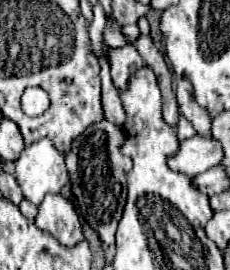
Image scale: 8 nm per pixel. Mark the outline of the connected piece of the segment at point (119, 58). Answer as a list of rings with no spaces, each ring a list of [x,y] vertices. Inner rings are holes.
[[[126,42],[122,48],[110,48],[108,62],[110,62],[114,86],[118,90],[124,90],[124,82],[128,82],[128,74],[132,74],[136,66],[144,66],[144,60],[140,58],[132,42]]]

